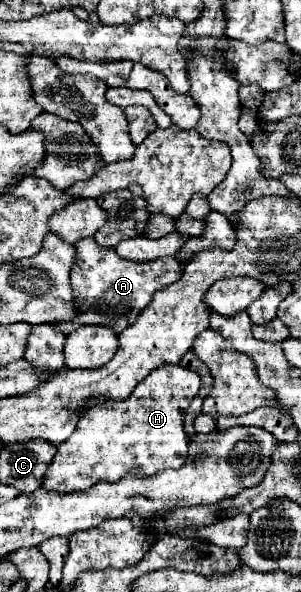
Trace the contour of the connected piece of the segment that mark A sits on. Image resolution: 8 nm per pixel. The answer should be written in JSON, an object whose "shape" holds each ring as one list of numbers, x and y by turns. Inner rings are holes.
{"shape":[[82,238,76,242,76,262,72,266,72,288,76,306,80,310,74,322,80,324,104,324,112,326,118,334,128,324,132,324,140,310,148,306,152,294,172,282,176,282,182,274,182,264,172,258,156,258,150,262,128,262,120,258,112,248,100,248,98,242,90,238]]}

